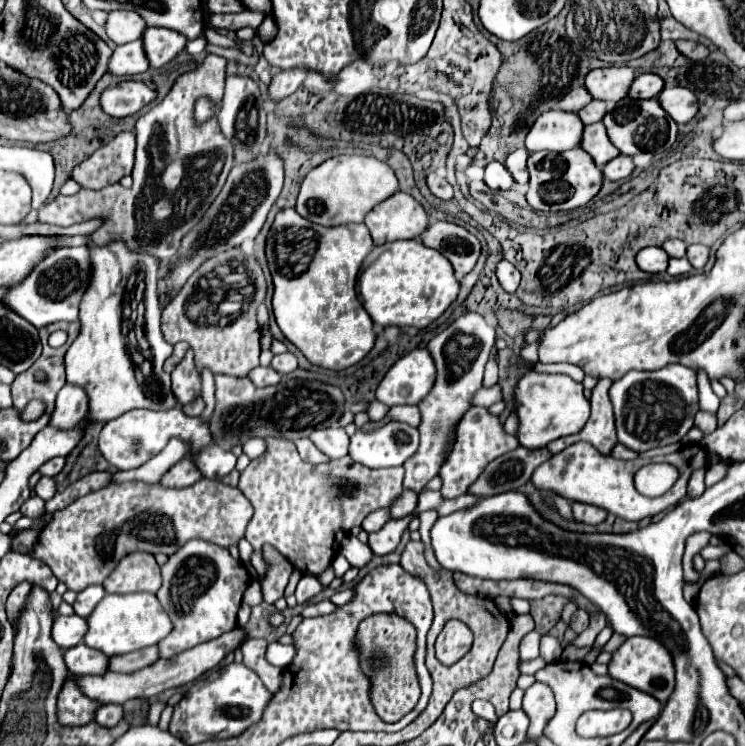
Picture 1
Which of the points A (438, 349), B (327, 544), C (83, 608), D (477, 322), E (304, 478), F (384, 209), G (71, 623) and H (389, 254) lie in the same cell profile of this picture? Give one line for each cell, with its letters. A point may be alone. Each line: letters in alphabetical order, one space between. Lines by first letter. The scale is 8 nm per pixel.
A D
B E
C
F
G
H

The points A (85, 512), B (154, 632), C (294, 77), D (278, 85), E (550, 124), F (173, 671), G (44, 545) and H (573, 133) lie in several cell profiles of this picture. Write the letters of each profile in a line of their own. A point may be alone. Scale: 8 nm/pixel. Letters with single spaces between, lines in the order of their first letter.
A G
B
C D
E H
F

